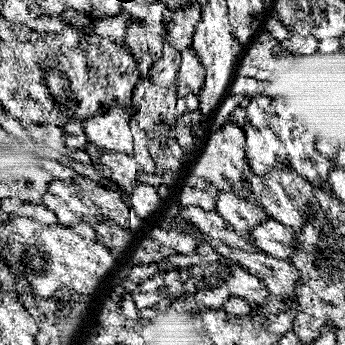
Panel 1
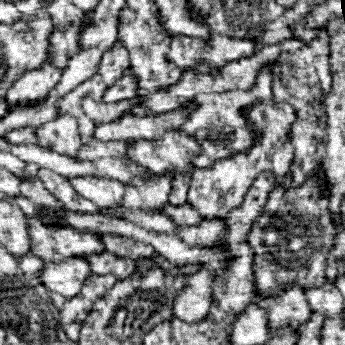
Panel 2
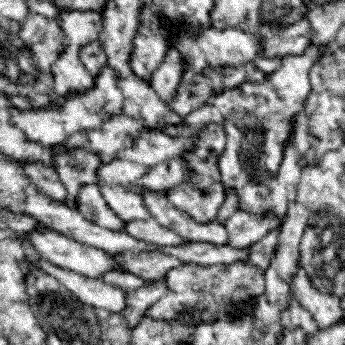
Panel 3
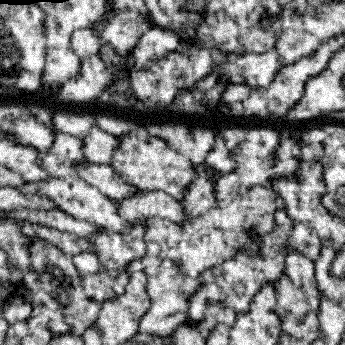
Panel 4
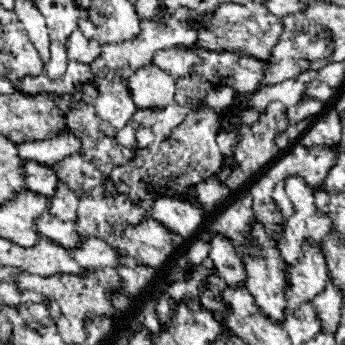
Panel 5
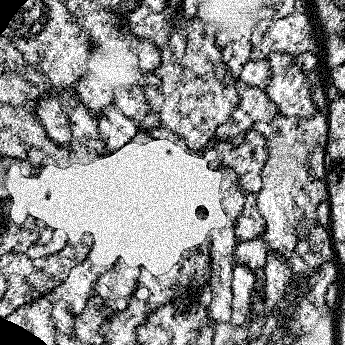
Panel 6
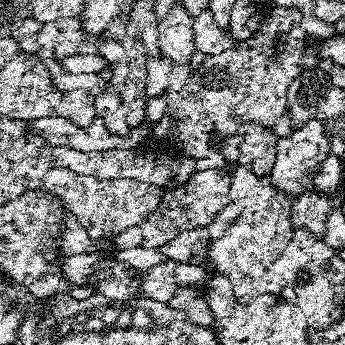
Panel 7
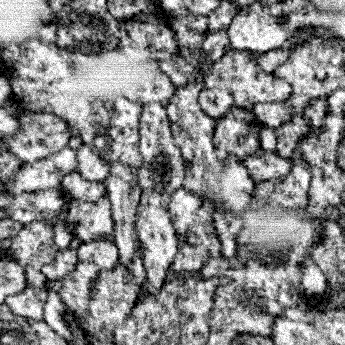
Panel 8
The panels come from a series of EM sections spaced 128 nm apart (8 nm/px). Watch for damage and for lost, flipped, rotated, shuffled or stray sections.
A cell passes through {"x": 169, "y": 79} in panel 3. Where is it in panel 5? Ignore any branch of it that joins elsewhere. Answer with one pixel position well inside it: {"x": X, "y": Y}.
{"x": 183, "y": 33}

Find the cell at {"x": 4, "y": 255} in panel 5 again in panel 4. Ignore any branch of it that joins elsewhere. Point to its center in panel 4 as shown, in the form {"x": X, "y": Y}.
{"x": 74, "y": 197}

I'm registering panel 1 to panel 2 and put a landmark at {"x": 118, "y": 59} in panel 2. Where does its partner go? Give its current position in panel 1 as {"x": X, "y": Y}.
{"x": 194, "y": 58}

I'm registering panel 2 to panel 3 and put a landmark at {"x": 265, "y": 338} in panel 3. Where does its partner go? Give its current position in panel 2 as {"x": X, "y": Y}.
{"x": 207, "y": 329}

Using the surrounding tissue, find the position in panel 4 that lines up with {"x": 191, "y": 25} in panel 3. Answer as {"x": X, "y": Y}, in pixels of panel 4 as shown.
{"x": 187, "y": 41}

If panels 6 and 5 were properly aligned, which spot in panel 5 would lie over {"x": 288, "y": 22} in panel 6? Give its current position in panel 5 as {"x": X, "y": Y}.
{"x": 134, "y": 26}

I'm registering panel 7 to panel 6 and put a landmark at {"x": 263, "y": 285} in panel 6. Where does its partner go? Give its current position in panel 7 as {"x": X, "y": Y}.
{"x": 122, "y": 282}

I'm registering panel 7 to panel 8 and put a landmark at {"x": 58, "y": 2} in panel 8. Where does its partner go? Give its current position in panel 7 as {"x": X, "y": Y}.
{"x": 344, "y": 66}

